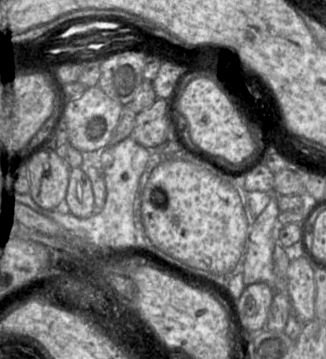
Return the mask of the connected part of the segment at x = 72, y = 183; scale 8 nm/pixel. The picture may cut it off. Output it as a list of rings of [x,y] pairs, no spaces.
[[[80,167],[70,170],[65,202],[70,213],[78,218],[88,218],[92,215],[94,208],[92,184]]]

